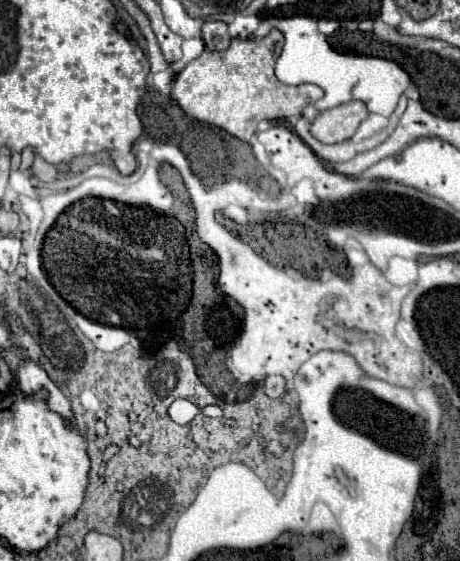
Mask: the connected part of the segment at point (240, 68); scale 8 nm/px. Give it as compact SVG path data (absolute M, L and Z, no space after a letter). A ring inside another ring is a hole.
M271 30L265 38L257 40L235 38L233 46L225 52L205 50L177 74L171 96L191 118L219 126L243 142L249 142L261 120L301 116L305 106L315 104L323 96L323 90L315 84L287 86L277 80L273 68L281 52L277 50L281 40L283 34Z

